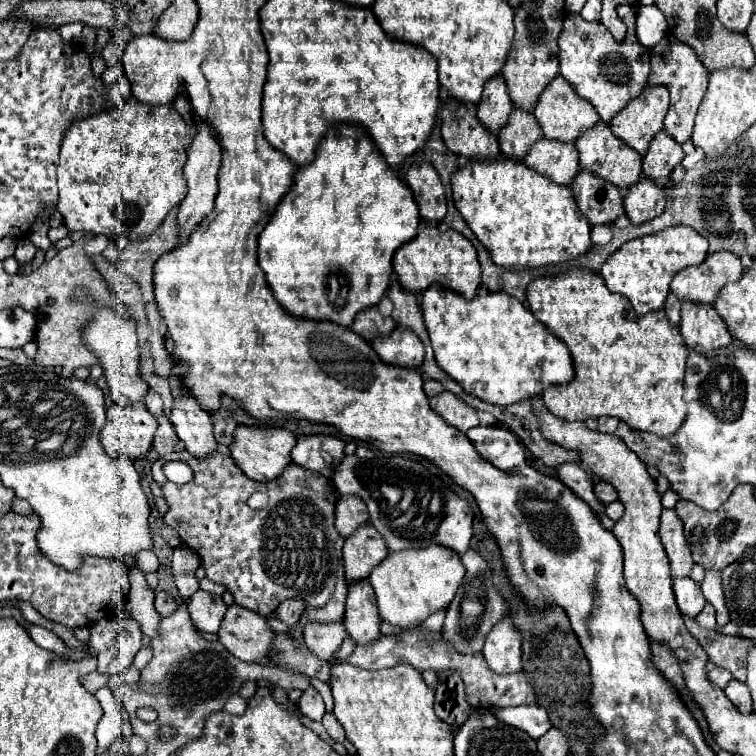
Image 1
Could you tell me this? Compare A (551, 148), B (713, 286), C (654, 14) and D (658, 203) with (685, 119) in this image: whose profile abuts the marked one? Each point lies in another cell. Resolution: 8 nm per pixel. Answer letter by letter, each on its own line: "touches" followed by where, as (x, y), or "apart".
A: apart
B: apart
C: touches (659, 40)
D: apart

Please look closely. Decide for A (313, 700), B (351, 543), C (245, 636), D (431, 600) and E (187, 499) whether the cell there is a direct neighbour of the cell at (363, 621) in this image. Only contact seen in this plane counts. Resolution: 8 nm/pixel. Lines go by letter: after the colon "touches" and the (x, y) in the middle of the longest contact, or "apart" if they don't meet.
A: apart
B: touches (357, 580)
C: apart
D: touches (374, 598)
E: touches (345, 601)

